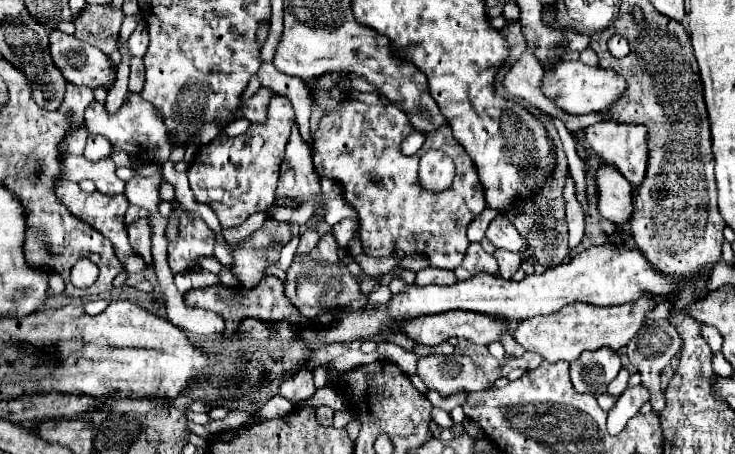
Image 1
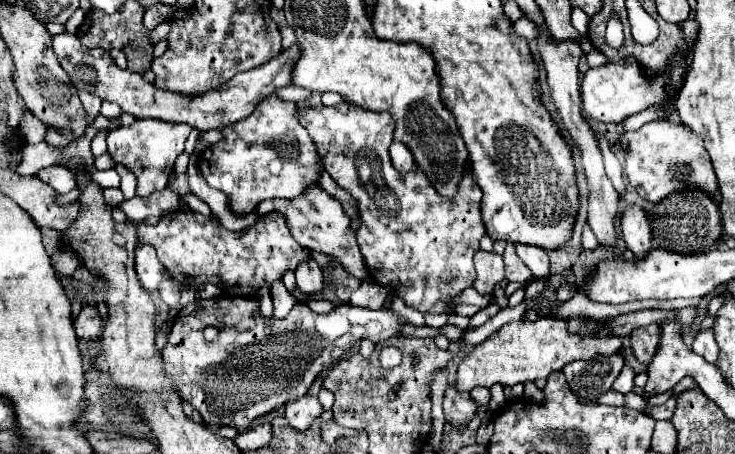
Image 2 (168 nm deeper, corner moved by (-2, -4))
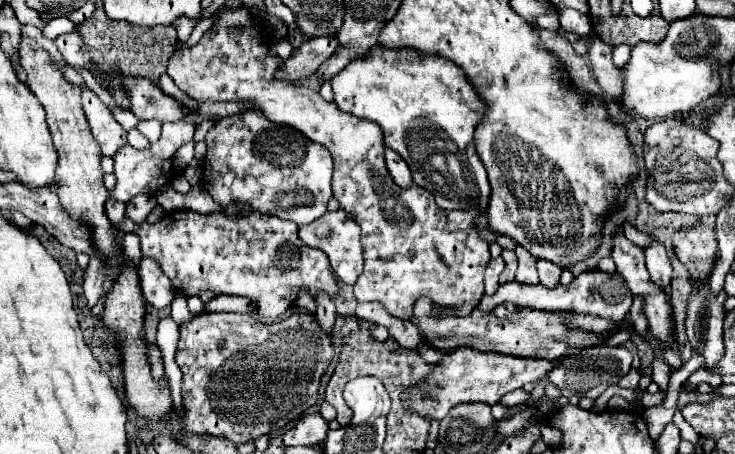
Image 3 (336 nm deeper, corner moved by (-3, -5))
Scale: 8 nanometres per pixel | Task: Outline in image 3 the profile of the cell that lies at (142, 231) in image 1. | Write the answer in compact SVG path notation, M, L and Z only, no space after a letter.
M142 256L138 274L140 274L140 288L142 288L146 302L154 308L170 306L176 294L174 286L170 284L170 278L162 272L162 268L158 268L154 260L150 260L150 256Z

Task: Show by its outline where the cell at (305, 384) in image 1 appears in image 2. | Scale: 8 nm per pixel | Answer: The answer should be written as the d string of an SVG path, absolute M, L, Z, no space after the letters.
M305 395L297 401L291 401L285 407L285 419L289 421L289 427L295 433L307 431L313 425L313 421L317 417L321 417L321 413L323 413L323 409L319 405L319 399L313 397L313 395Z

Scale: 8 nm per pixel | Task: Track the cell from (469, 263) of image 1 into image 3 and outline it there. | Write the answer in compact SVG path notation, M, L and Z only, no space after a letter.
M500 256L494 258L494 260L488 264L486 274L484 274L484 284L486 284L486 292L488 292L488 294L492 294L492 292L498 288L498 276L500 276L502 270L504 270L504 260L502 260Z

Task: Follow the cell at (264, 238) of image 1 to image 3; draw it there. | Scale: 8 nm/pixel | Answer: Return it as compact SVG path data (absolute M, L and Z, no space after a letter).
M176 210L176 212L168 212L156 224L148 224L148 222L134 224L125 215L117 226L117 230L136 232L140 236L142 254L158 260L160 268L172 280L174 288L184 292L186 296L200 296L202 302L208 302L210 298L214 298L218 294L246 296L258 306L258 312L264 318L272 318L272 316L286 312L298 294L312 294L314 296L318 292L326 292L328 296L334 296L338 292L338 286L332 276L332 268L328 264L326 254L322 250L302 244L302 240L298 238L298 226L294 222L282 220L278 216L270 216L270 214L262 214L262 212L252 210L246 218L228 220L220 212L200 214L200 212L192 212L192 210Z

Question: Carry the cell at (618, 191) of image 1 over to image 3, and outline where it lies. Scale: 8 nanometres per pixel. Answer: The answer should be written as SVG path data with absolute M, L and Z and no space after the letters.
M652 240L650 246L644 248L644 254L646 254L646 268L652 276L652 282L658 284L660 288L666 288L670 284L672 266L670 266L670 260L666 256L664 244L658 240Z

